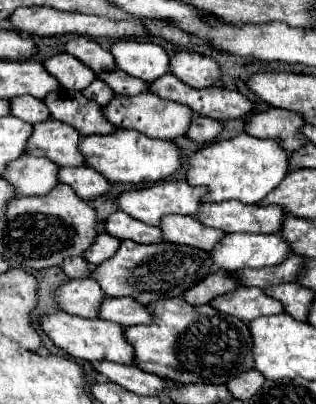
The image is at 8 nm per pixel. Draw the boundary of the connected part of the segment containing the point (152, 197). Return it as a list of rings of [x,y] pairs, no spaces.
[[[159,181],[143,189],[123,191],[115,203],[129,217],[137,217],[147,225],[159,225],[161,215],[167,213],[193,215],[203,195],[207,195],[207,189],[191,187],[185,181]]]

